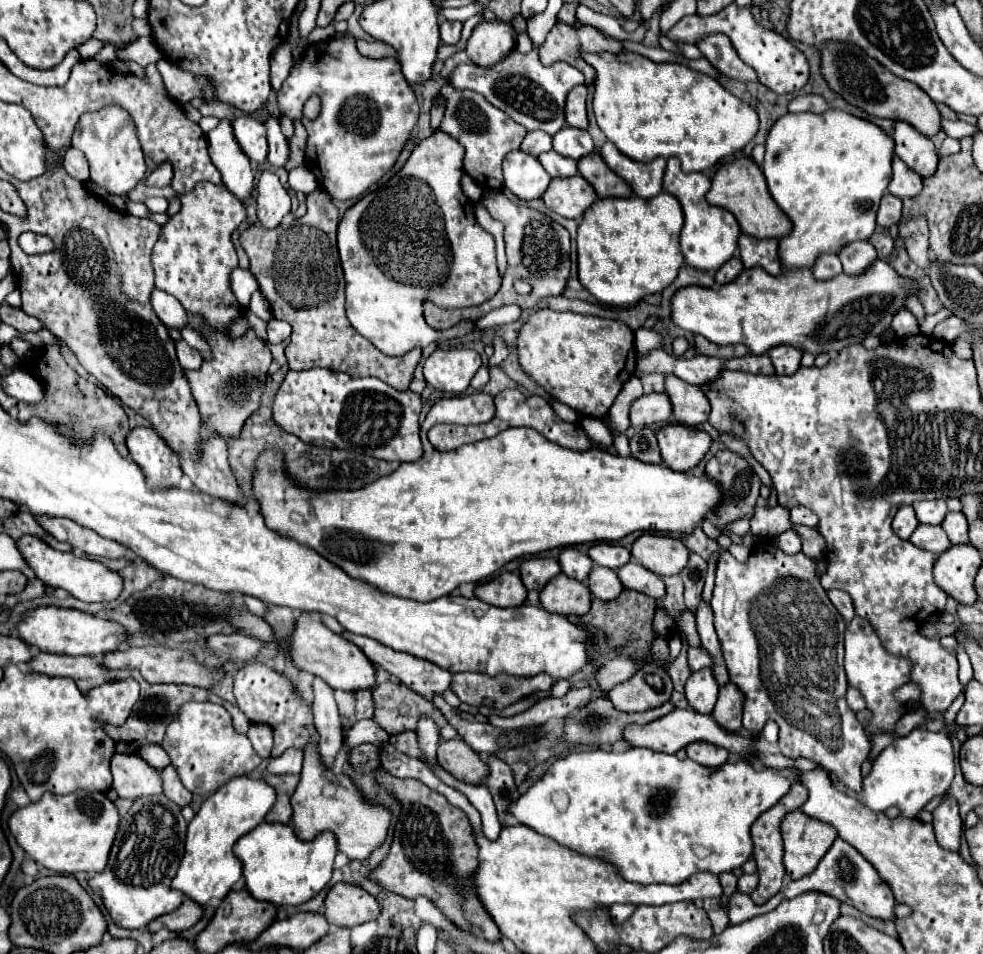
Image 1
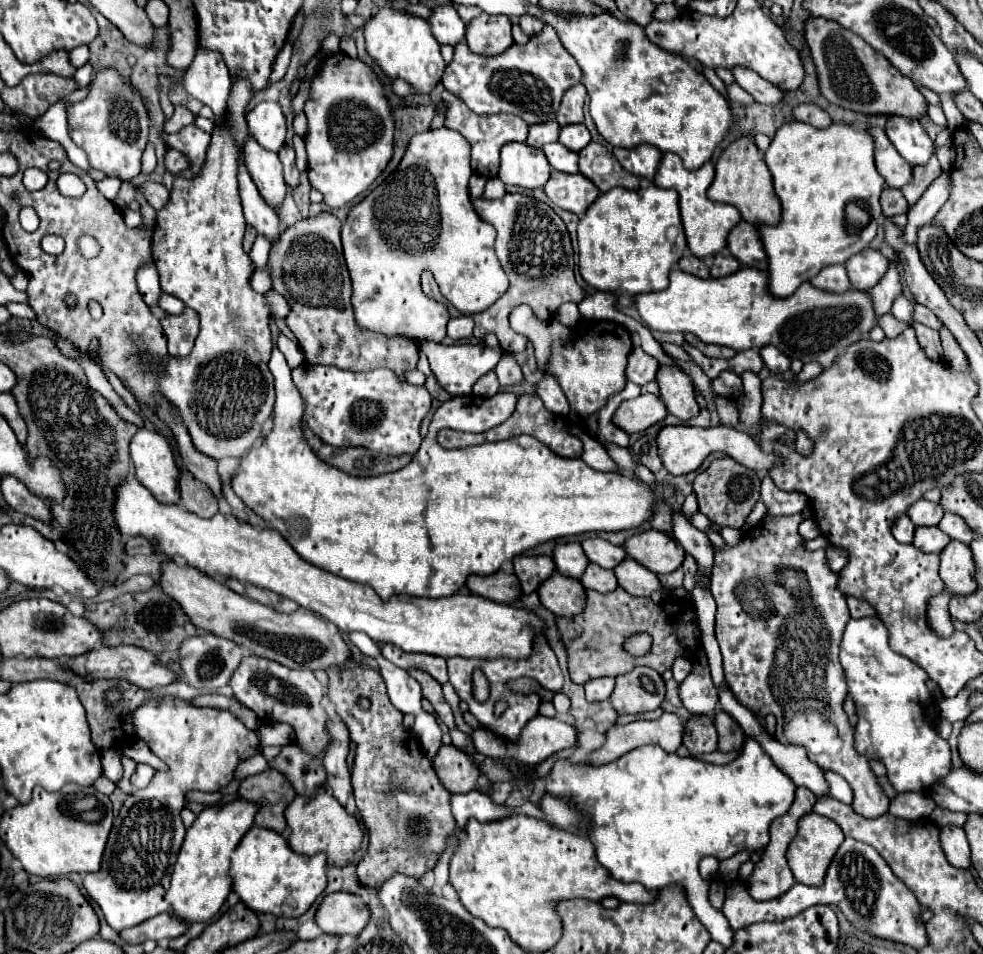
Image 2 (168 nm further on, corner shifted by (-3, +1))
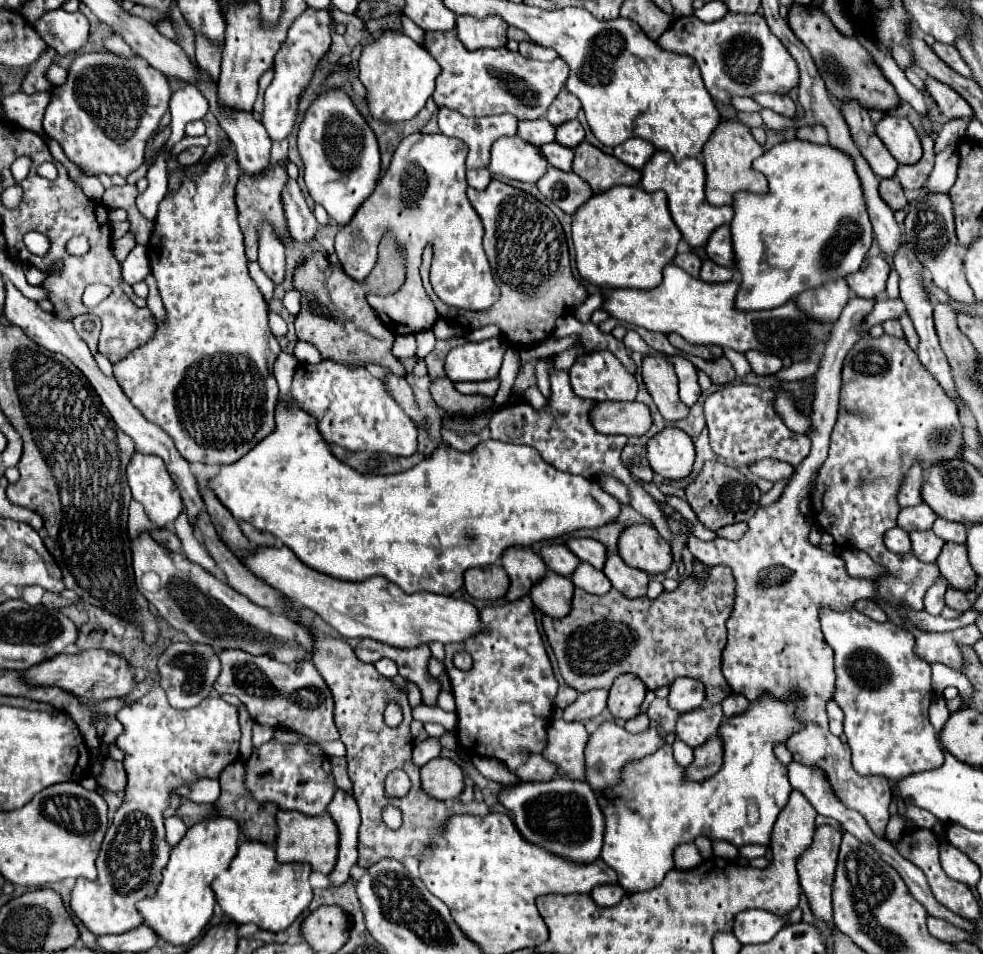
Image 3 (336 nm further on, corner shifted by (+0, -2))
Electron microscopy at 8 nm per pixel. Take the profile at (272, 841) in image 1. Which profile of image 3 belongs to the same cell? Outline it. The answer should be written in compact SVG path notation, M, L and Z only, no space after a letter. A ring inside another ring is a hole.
M246 838L230 868L212 882L212 890L224 914L236 924L254 922L264 930L280 932L286 930L312 902L314 892L308 884L310 872L310 864L280 864L272 846Z

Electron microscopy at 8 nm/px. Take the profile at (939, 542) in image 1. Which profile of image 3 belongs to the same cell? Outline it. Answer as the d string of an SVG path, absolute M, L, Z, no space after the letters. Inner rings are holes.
M932 530L912 532L910 540L912 540L914 556L918 556L918 560L922 560L922 562L934 562L944 546L944 540L940 540Z

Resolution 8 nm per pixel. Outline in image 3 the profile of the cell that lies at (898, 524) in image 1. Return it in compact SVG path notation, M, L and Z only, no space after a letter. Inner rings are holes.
M900 526L896 528L890 528L886 534L884 534L884 544L890 552L896 552L896 554L908 554L912 552L910 550L910 538L908 538L908 532L902 530Z

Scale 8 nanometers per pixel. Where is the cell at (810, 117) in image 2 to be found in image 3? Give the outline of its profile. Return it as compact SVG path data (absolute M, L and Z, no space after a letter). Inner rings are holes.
M802 126L802 128L798 128L798 138L800 140L810 140L810 142L816 142L816 144L826 144L828 142L824 126Z

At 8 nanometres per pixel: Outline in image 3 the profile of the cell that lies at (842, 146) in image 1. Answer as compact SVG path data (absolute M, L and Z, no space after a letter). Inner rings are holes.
M794 138L764 152L754 160L754 168L768 178L770 190L766 196L738 194L734 200L734 220L730 228L732 244L736 246L736 270L742 276L736 296L738 310L778 308L808 288L818 288L828 280L844 278L860 268L872 244L872 226L862 182L856 176L854 160L846 152L830 144L814 144Z

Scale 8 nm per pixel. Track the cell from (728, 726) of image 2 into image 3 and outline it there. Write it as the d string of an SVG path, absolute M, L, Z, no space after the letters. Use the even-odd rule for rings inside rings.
M712 736L694 750L694 762L686 768L688 780L706 780L714 776L724 762L724 746L720 736Z

